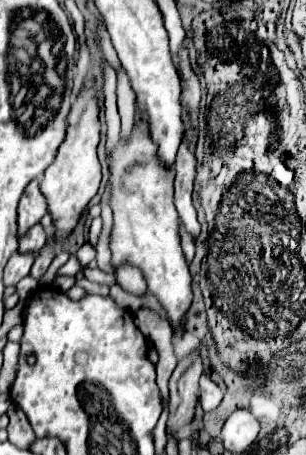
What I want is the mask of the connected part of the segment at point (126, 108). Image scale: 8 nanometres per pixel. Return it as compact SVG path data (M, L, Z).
M123 66L117 70L117 106L121 114L121 134L131 134L135 118L135 92Z

